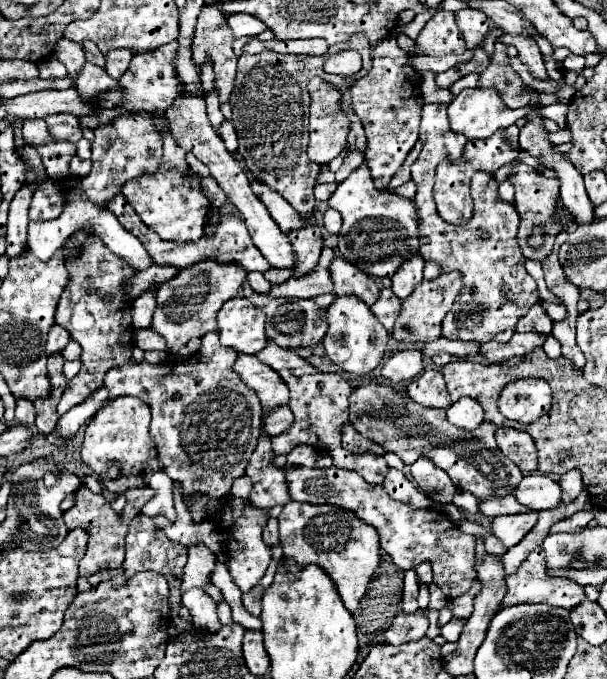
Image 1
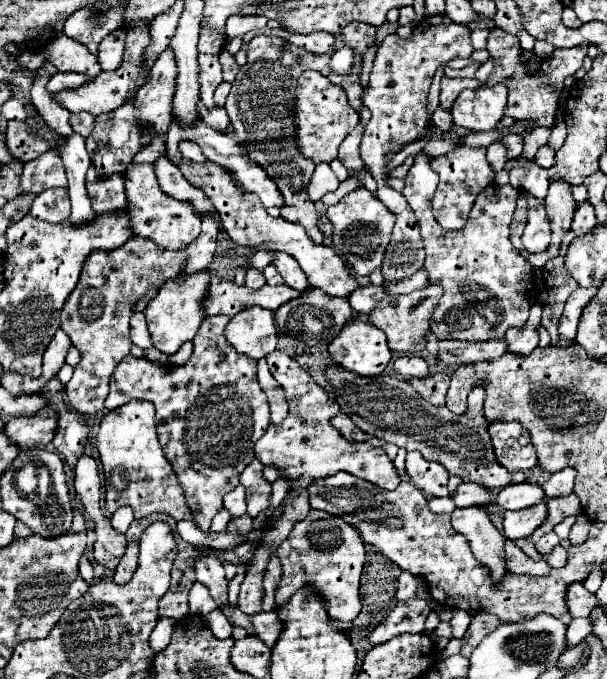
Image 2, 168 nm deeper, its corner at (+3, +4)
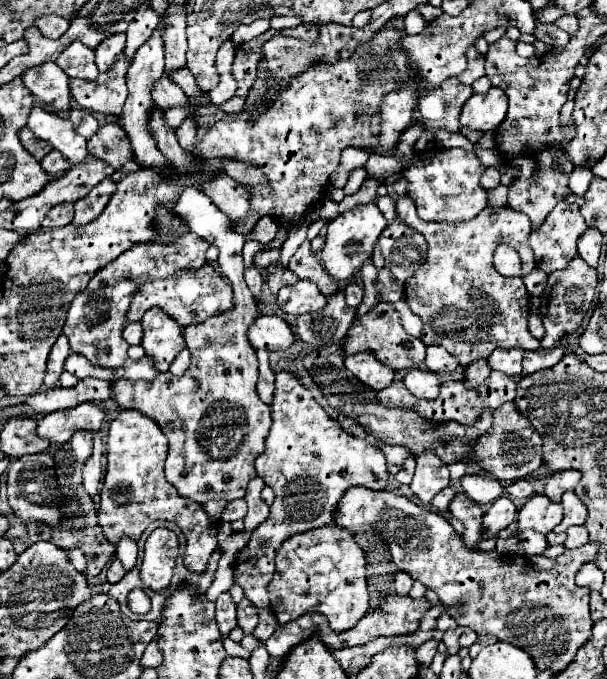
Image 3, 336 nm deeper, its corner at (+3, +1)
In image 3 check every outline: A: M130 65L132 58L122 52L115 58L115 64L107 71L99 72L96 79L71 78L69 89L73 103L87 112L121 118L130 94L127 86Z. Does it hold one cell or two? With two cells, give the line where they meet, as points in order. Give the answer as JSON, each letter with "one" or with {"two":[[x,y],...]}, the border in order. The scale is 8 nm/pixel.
{"A":"one"}

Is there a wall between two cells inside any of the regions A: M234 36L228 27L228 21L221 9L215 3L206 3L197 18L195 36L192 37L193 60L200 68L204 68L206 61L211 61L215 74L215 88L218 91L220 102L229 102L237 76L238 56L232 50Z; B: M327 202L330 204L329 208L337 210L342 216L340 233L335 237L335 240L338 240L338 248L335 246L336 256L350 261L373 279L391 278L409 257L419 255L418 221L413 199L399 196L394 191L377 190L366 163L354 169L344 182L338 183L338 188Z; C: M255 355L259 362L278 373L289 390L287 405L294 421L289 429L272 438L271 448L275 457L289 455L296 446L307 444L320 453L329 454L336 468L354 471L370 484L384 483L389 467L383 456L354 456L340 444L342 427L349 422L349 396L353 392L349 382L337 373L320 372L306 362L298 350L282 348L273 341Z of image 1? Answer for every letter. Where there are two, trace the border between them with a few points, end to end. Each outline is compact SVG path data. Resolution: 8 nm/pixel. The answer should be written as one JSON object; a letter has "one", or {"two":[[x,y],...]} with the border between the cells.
{"A":"one","B":"one","C":"one"}

